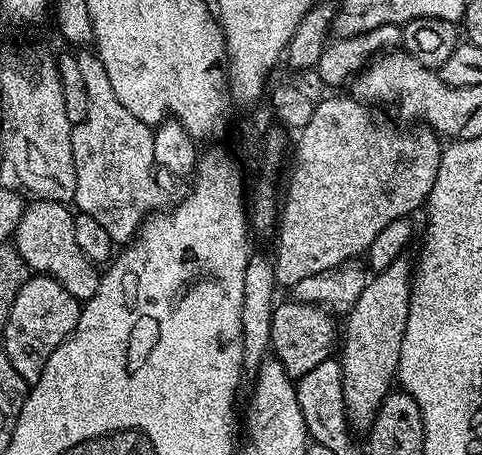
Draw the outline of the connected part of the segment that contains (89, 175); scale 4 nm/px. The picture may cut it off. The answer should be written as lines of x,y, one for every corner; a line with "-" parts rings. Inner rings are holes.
79,54
78,64
84,77
84,89
88,89
88,117
70,129
72,157
76,165
76,193
72,203
81,214
96,217
115,244
125,245
138,234
138,228
148,218
140,215
140,209
124,203
124,137
130,137
132,113
120,105
108,69
104,69
97,54

